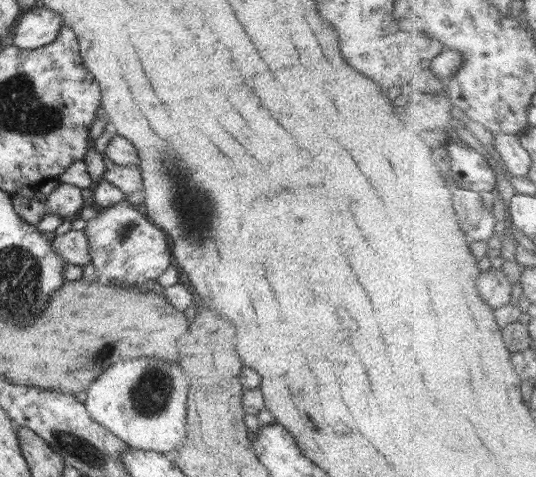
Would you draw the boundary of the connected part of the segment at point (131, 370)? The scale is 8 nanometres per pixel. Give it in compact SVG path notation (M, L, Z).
M151 357L116 362L91 383L84 405L88 415L102 427L122 439L136 450L156 451L164 454L178 449L187 438L188 381L180 364L164 363Z

